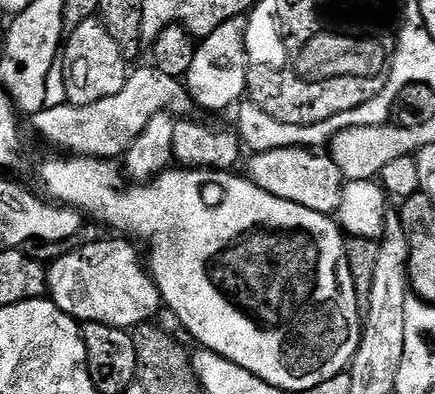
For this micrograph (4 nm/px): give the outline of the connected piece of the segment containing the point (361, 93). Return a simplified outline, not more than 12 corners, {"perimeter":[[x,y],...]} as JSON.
{"perimeter":[[248,68],[250,104],[277,123],[312,125],[369,103],[389,75],[335,79],[275,93],[274,73]]}

